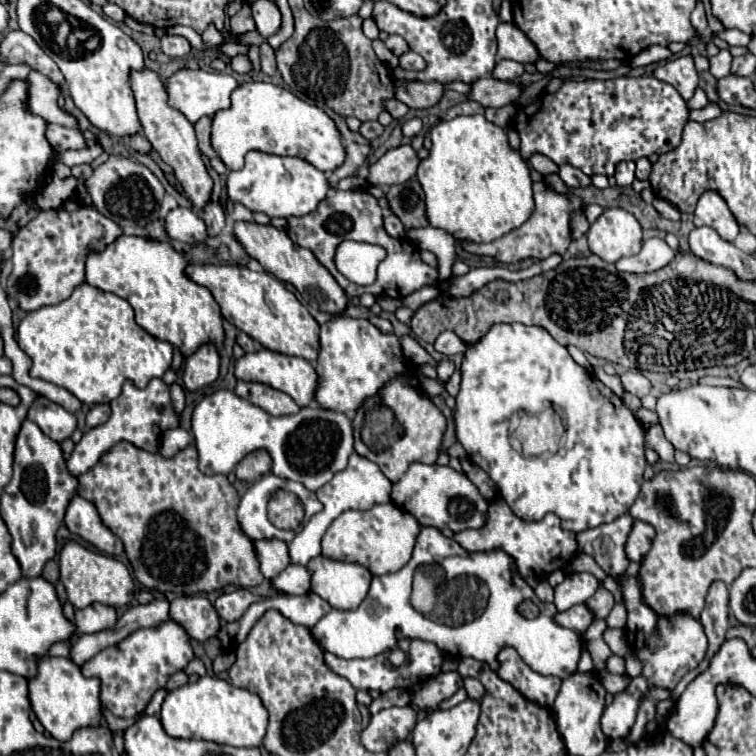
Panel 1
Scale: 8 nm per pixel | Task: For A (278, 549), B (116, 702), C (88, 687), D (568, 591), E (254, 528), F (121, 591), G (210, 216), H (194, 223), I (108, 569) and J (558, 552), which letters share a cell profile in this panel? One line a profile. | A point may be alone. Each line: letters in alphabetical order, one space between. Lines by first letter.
A
B
C
D
E
F I
G
H
J

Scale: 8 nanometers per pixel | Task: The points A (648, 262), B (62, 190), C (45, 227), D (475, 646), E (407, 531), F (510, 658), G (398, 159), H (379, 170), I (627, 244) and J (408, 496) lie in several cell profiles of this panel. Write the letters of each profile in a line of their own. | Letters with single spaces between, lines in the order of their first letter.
A
B
C
D
E
F
G H
I
J

